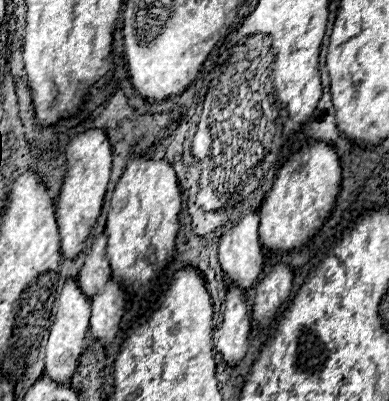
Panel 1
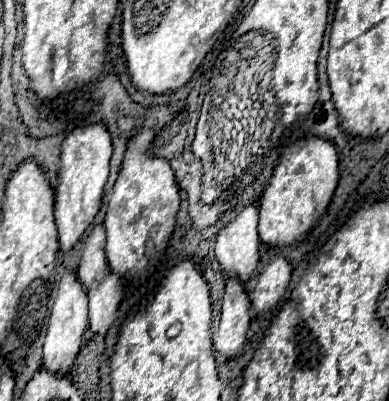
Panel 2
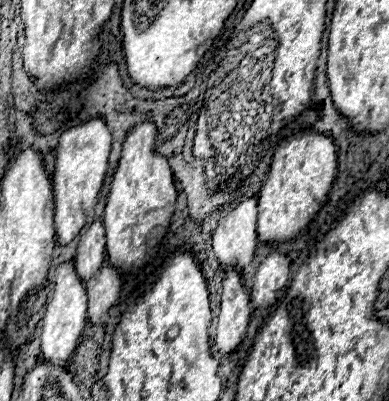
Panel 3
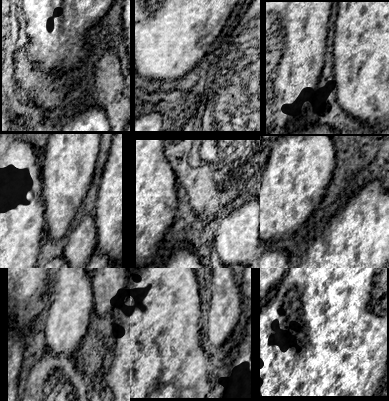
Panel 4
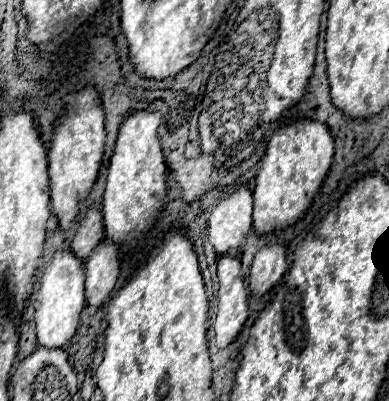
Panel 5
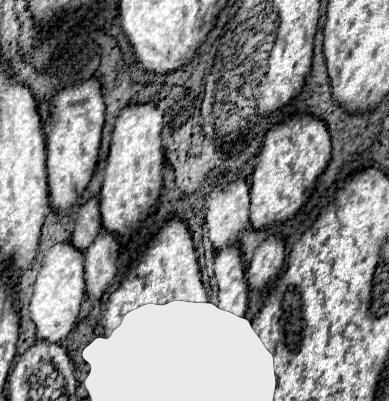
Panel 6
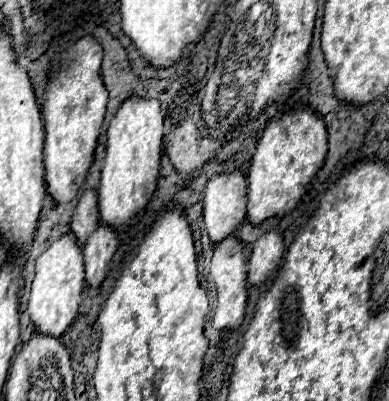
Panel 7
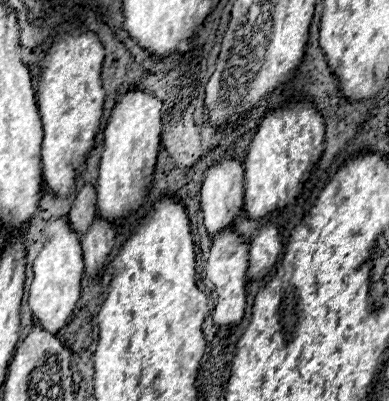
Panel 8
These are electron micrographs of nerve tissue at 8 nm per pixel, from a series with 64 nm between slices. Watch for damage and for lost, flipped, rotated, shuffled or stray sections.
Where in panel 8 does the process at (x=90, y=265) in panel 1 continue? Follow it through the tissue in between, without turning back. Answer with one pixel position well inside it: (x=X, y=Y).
(x=85, y=205)

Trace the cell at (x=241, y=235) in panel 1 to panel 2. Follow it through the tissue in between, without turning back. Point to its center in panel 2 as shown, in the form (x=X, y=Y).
(x=237, y=250)

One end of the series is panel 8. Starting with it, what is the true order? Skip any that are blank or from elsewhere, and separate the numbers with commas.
8, 7, 6, 5, 4, 3, 2, 1

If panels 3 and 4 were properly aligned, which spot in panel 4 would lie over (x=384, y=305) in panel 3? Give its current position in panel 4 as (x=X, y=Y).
(x=381, y=299)

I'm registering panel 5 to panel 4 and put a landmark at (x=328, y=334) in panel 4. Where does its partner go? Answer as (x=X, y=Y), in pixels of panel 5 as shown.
(x=331, y=340)

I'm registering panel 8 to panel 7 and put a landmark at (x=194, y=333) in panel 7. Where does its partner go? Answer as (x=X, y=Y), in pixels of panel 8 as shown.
(x=194, y=333)

